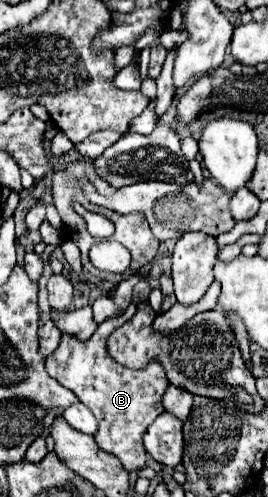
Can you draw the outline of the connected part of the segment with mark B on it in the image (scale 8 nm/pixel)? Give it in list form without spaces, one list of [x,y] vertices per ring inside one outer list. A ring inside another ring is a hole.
[[[130,304],[124,314],[104,320],[94,332],[94,336],[86,342],[76,340],[76,336],[72,334],[62,334],[60,346],[54,350],[54,354],[46,358],[48,374],[56,378],[62,386],[72,390],[78,400],[88,406],[88,410],[96,416],[98,430],[96,434],[92,434],[96,444],[106,452],[116,454],[128,472],[138,472],[146,466],[146,450],[142,444],[142,436],[146,428],[164,412],[160,400],[170,384],[164,368],[156,358],[142,370],[128,370],[108,356],[106,338],[118,326],[128,322],[134,316],[136,308],[136,304]]]

